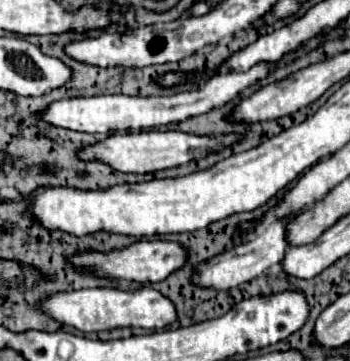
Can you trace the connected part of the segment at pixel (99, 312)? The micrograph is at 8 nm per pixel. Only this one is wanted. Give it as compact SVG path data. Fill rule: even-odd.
M95 288L95 290L55 294L49 300L45 300L43 308L47 308L47 314L53 316L55 320L75 326L81 332L101 332L101 330L111 330L117 326L163 330L171 326L173 322L177 322L175 304L155 288L141 288L137 292L123 292L117 288Z

